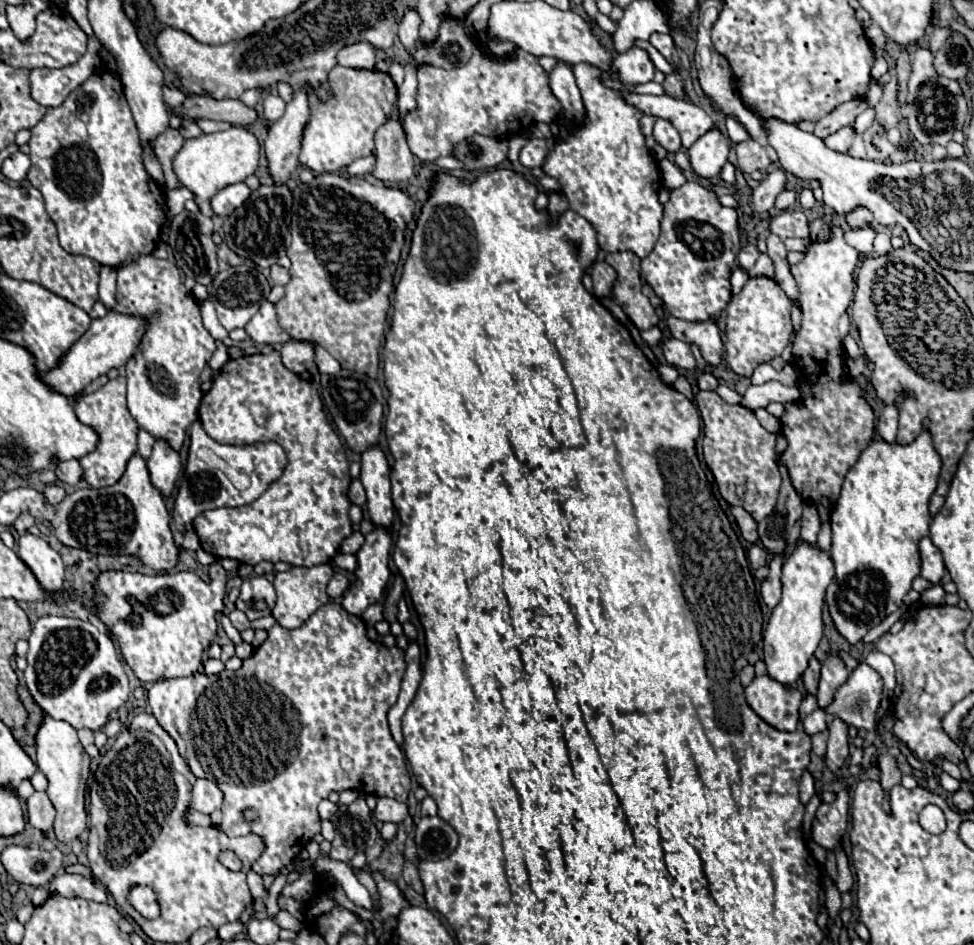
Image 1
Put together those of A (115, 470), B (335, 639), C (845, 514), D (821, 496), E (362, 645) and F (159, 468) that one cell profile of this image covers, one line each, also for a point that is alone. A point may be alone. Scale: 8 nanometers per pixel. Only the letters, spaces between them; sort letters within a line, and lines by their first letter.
A
B E
C
D
F

